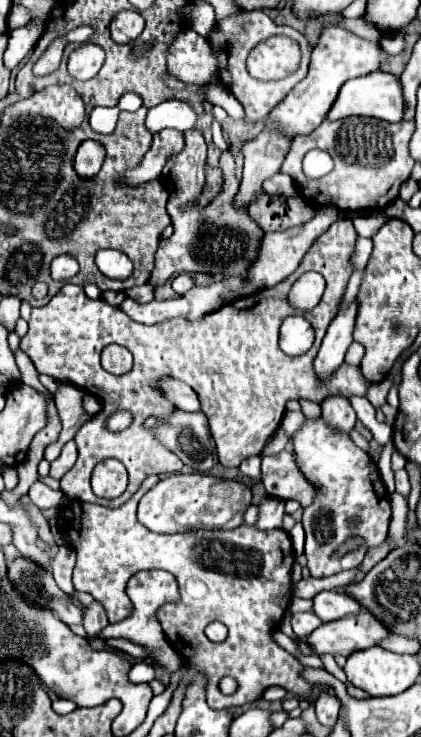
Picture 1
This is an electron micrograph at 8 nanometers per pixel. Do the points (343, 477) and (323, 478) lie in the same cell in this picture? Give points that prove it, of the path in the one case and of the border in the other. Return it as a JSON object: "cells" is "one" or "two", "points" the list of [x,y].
{"cells":"one","points":[[330,469]]}

